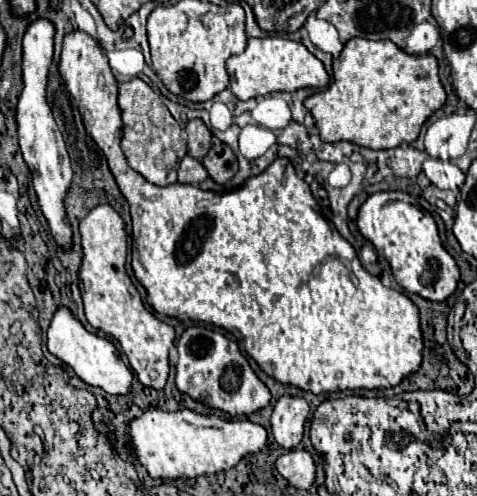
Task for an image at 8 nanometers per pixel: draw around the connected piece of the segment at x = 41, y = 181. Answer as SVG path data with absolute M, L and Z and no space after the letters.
M38 19L30 23L26 35L24 35L24 91L18 99L18 113L16 113L16 123L18 123L18 139L20 139L20 149L24 155L24 161L32 173L32 185L38 197L38 205L42 215L46 217L50 225L50 233L58 247L64 251L70 251L72 247L72 227L66 221L66 207L64 199L68 195L70 183L72 183L72 167L70 167L70 157L66 151L66 143L54 123L54 115L46 103L46 77L48 77L48 67L52 63L52 53L54 53L54 25L48 19Z

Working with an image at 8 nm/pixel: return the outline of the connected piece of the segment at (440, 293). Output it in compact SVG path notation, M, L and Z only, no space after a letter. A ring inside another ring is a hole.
M380 191L366 199L358 213L360 233L372 241L378 253L390 263L396 283L408 293L428 301L448 299L460 281L460 269L454 257L444 249L434 217L420 203L402 191Z

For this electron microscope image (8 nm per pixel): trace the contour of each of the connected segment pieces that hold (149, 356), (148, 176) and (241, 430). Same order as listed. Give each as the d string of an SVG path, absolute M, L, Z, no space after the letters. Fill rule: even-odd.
M98 205L80 221L82 235L82 267L80 267L80 289L86 309L86 319L94 329L112 335L126 353L138 381L150 389L162 389L166 385L170 363L168 351L174 345L174 327L156 319L142 303L138 289L126 273L128 254L127 235L122 217L110 205Z
M130 79L120 85L118 107L122 113L122 151L134 171L138 171L146 181L166 187L176 183L178 163L186 155L186 139L182 127L170 115L168 107L162 103L160 95L154 93L142 79Z
M146 409L128 423L130 453L146 467L150 477L200 477L232 469L244 455L266 447L266 429L248 419L224 419L192 409Z

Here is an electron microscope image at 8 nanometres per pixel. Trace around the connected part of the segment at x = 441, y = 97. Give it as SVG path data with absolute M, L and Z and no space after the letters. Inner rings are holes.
M364 37L350 39L332 65L334 83L304 99L306 109L314 115L322 141L350 141L366 149L392 149L400 143L412 143L426 119L446 101L446 91L440 83L438 61L434 55L410 55L392 41L370 41Z

